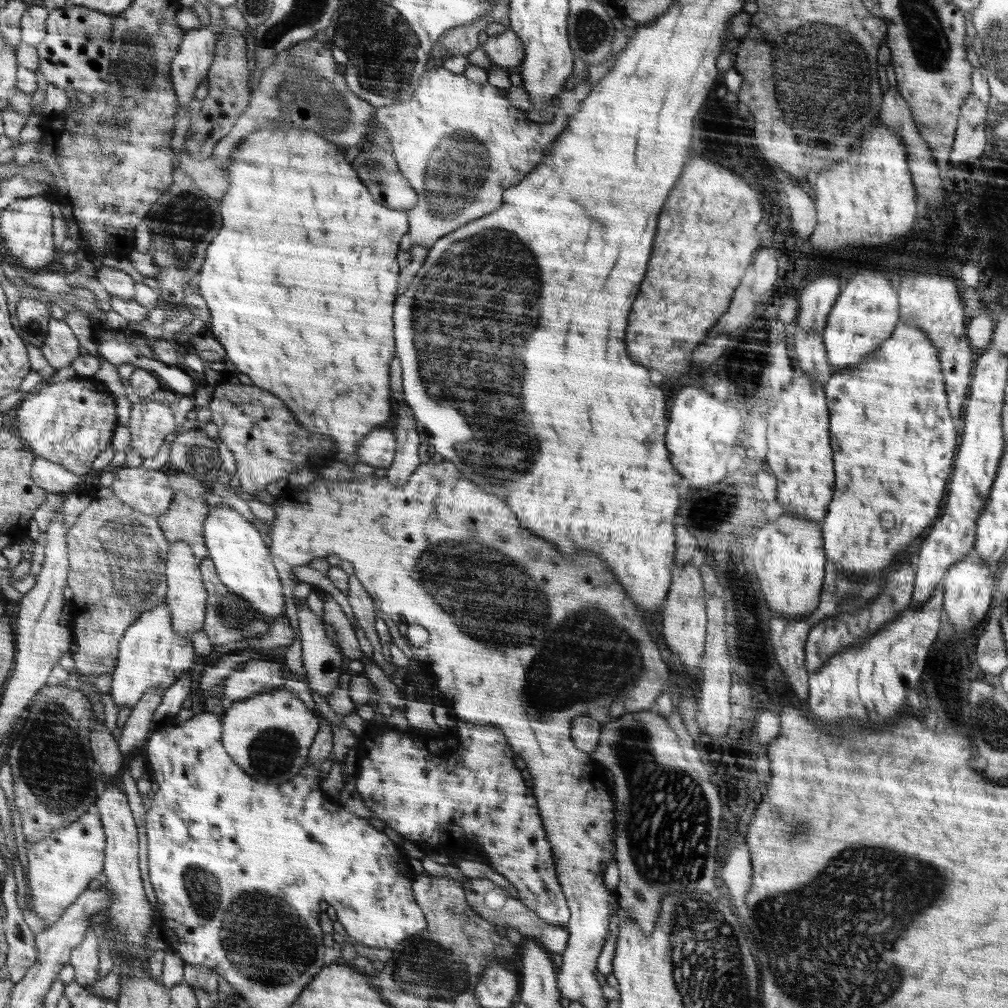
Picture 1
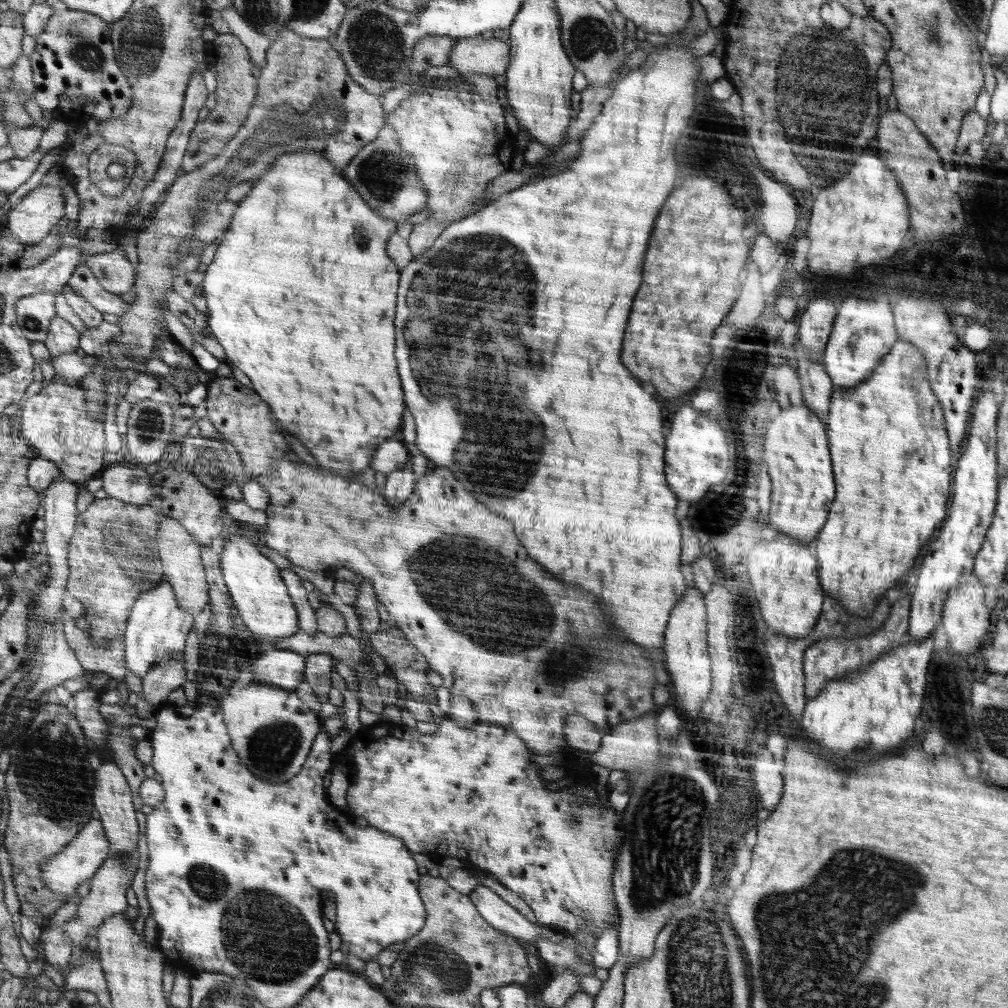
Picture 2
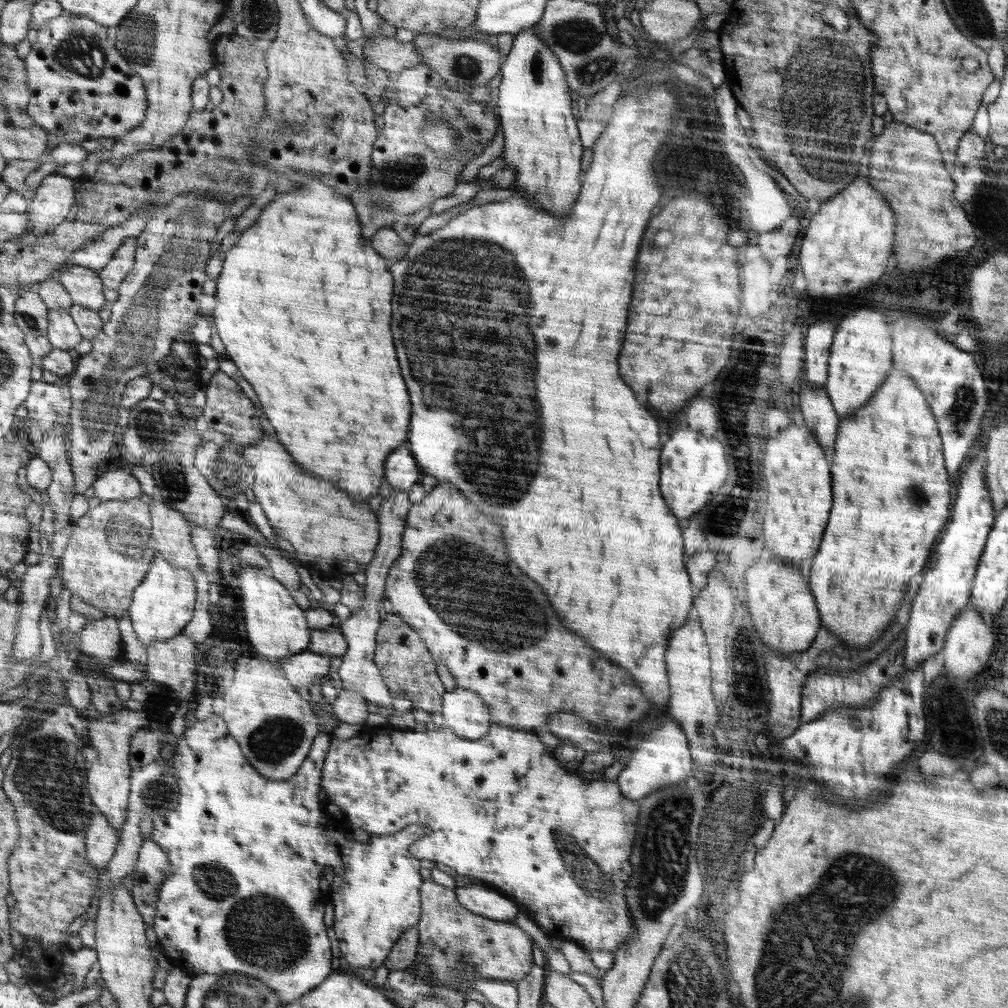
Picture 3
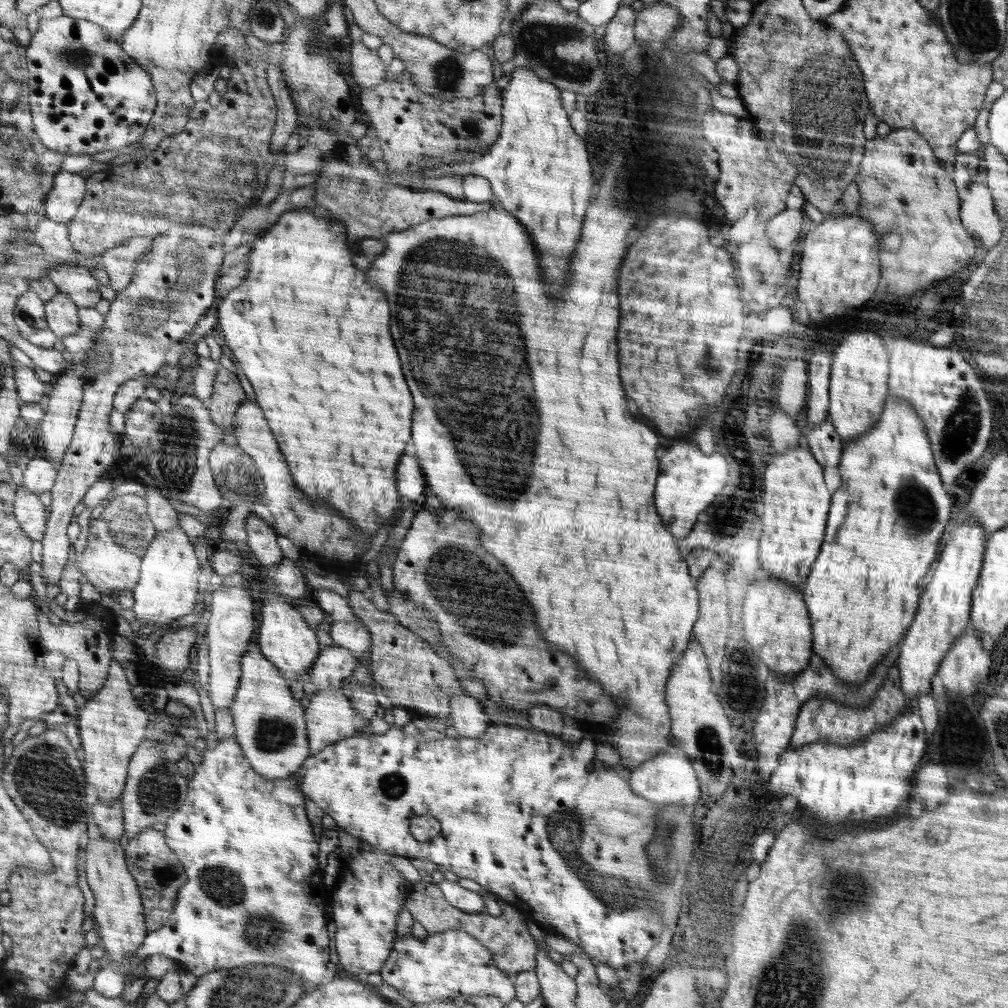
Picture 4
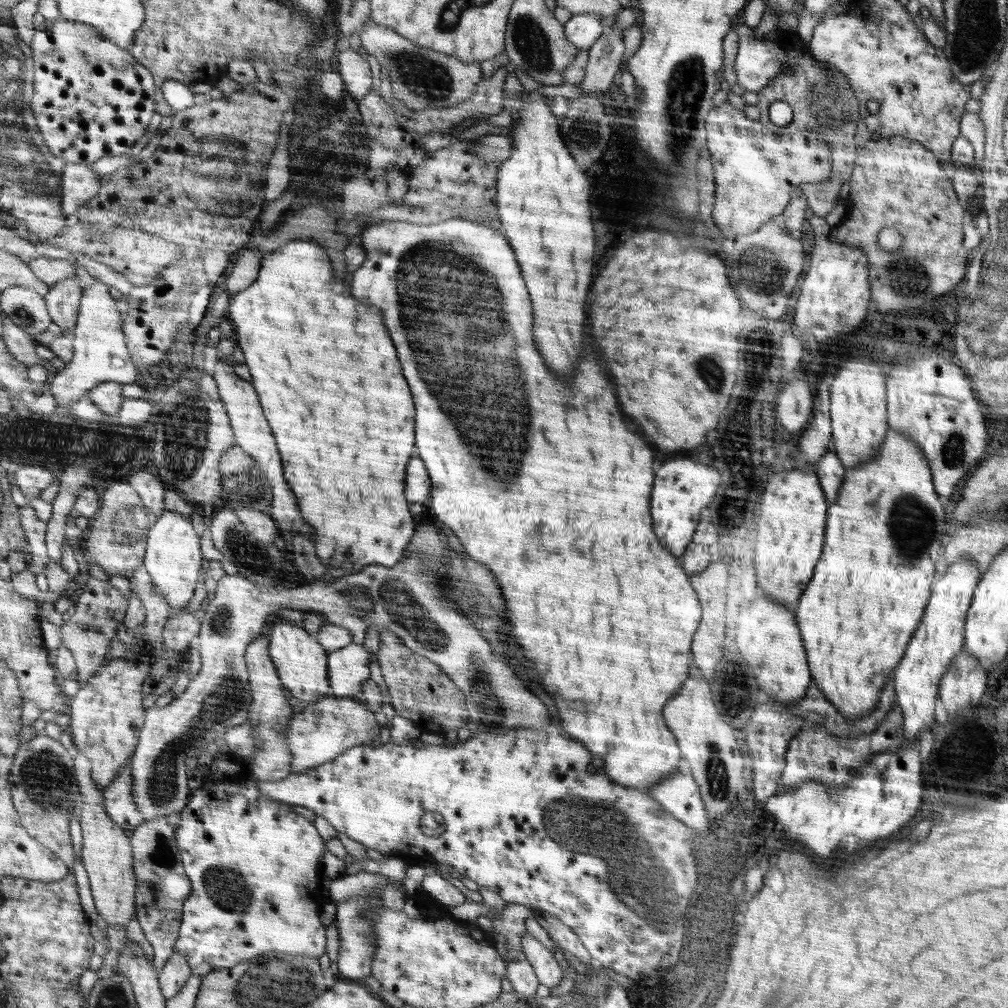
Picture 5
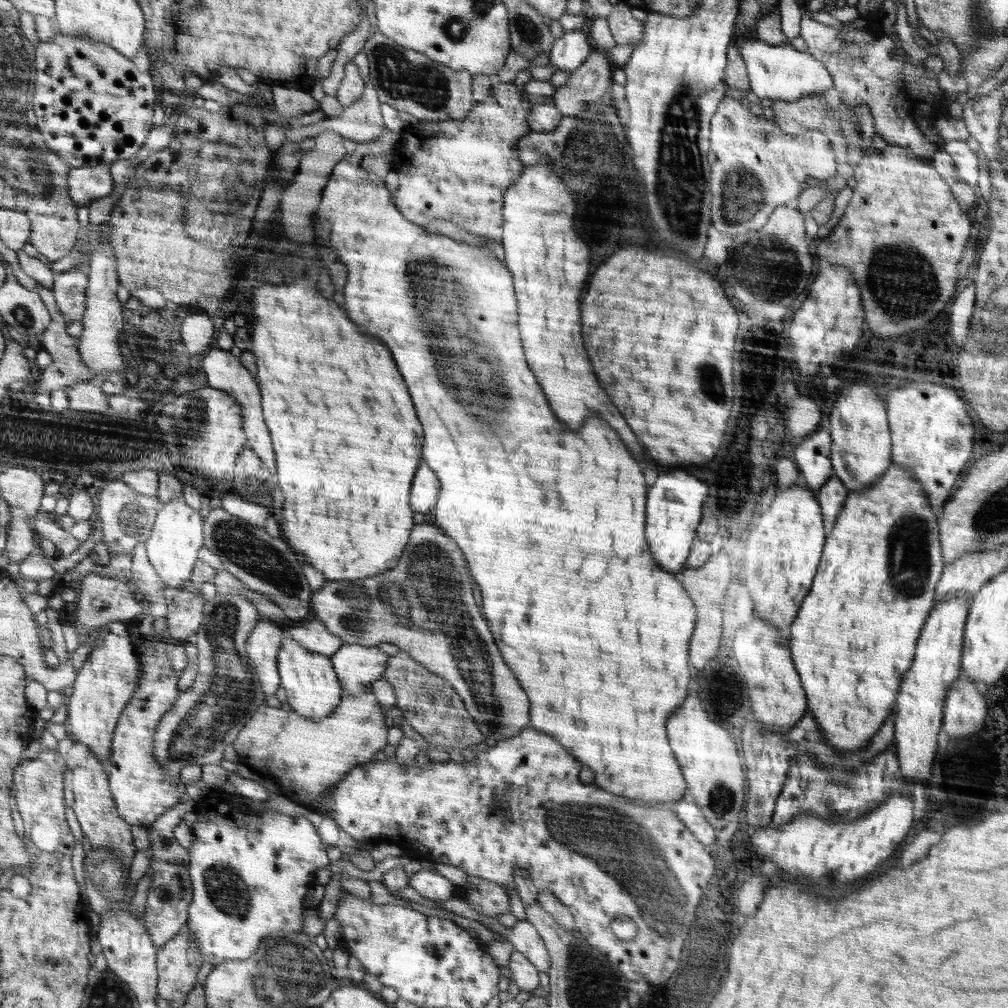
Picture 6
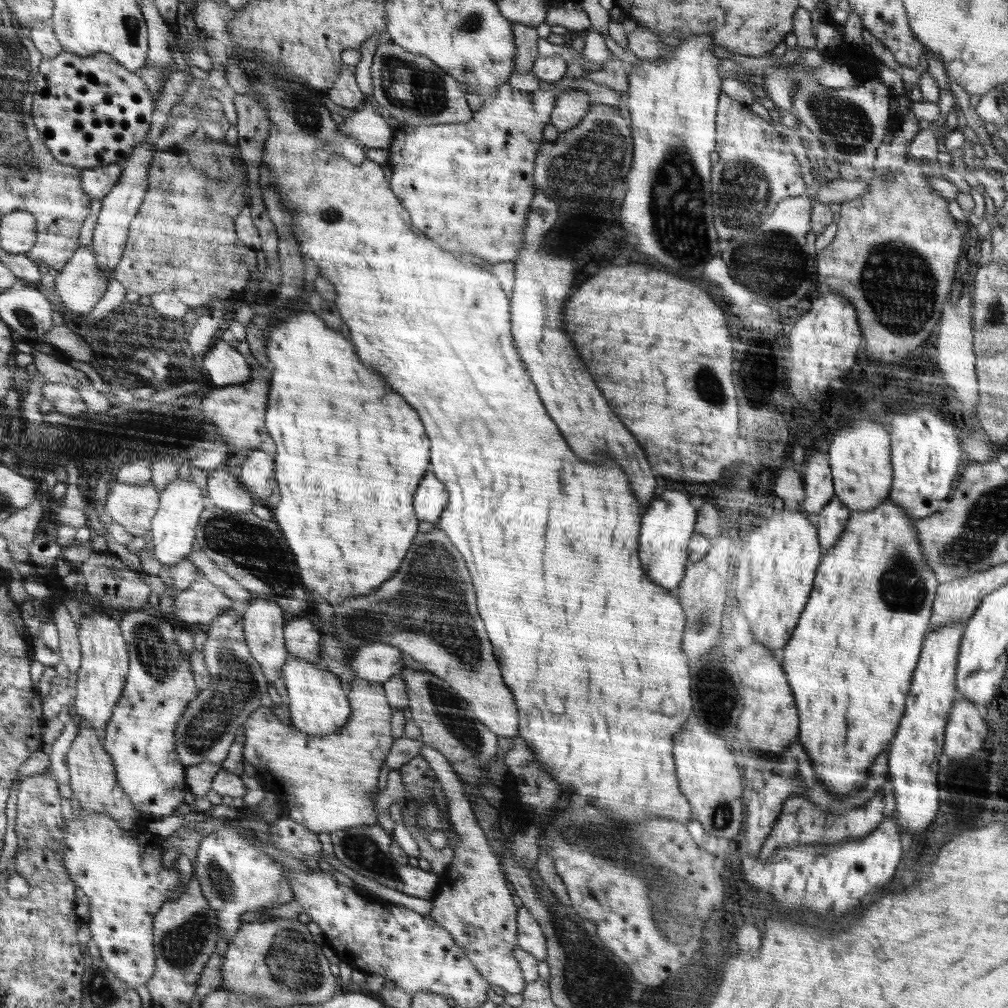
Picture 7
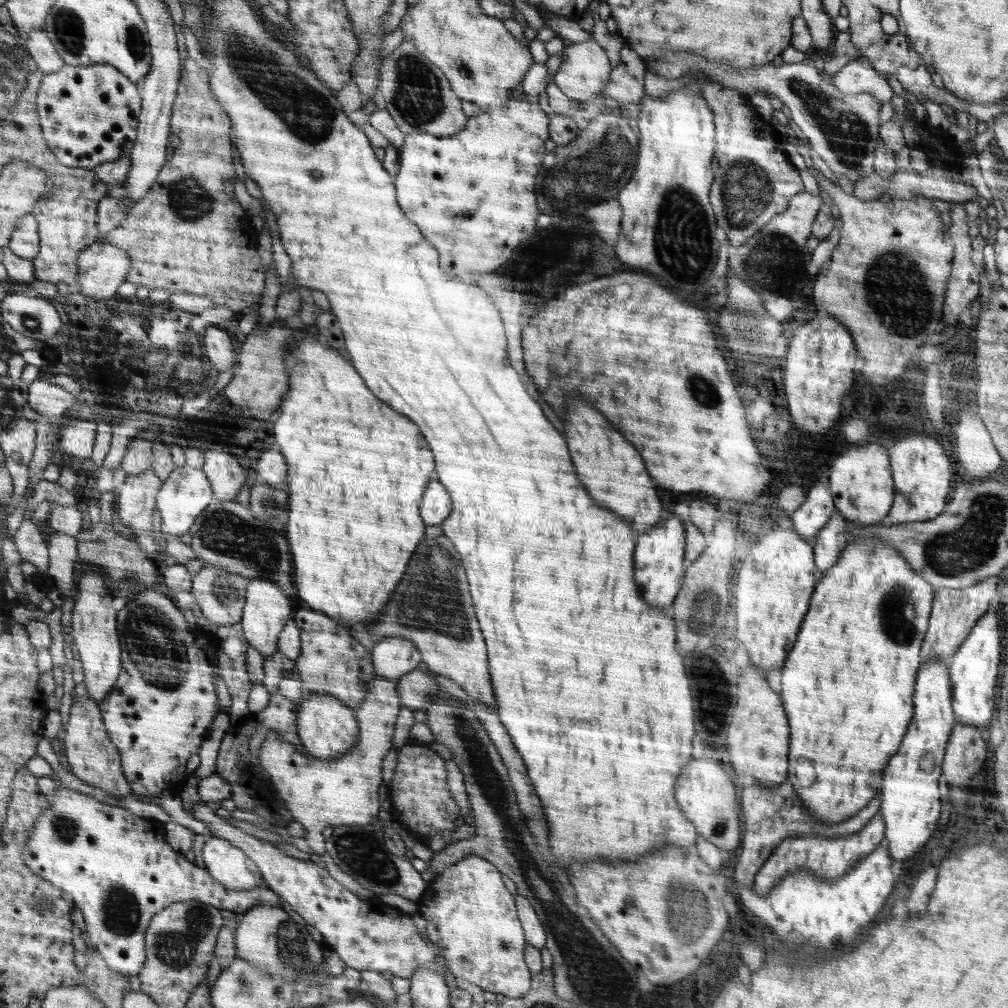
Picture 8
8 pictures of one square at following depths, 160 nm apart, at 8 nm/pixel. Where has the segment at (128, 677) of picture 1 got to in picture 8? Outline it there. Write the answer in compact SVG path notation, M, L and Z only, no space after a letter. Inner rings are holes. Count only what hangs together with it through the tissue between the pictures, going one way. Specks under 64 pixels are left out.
M187 464L175 467L164 481L163 488L159 490L157 502L157 508L163 520L162 531L160 531L163 540L166 540L170 535L179 538L189 532L199 514L210 504L212 489L211 482L203 469L192 468Z

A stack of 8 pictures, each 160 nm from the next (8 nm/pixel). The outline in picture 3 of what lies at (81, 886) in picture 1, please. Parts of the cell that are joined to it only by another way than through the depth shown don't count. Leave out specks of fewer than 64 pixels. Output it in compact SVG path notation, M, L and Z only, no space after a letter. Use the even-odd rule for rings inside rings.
M98 813L92 819L86 839L87 862L95 869L104 869L119 845L119 833L112 828L106 816Z

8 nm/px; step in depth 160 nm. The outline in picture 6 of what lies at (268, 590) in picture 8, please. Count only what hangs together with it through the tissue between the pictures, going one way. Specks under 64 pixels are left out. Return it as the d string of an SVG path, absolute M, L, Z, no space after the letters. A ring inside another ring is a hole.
M268 618L260 619L247 638L247 654L255 664L255 669L264 696L280 694L280 679L278 656L283 646L282 632Z

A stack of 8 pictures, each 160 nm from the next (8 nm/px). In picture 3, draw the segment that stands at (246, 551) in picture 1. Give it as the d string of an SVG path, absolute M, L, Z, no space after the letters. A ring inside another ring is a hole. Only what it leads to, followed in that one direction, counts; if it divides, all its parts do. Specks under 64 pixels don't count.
M251 564L238 572L248 638L256 655L270 663L280 664L281 660L308 650L311 632L308 632L309 624L304 620L304 610L296 606L288 590L271 574L271 570Z

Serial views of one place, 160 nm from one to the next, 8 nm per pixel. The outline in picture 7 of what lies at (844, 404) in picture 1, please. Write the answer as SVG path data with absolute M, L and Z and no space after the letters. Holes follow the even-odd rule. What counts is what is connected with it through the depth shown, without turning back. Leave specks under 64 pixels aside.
M889 496L872 510L866 512L852 510L845 532L841 534L836 544L827 550L818 565L814 589L810 596L810 602L807 602L808 610L804 610L804 618L800 618L800 626L796 628L796 638L792 636L783 648L784 658L782 658L781 667L784 668L784 674L792 689L796 709L798 709L800 732L797 740L804 750L808 750L807 755L812 758L812 770L816 770L816 776L820 778L820 782L824 782L826 790L830 790L831 794L838 798L843 798L845 794L852 794L868 781L868 770L870 770L872 762L878 758L876 754L884 752L886 746L890 746L893 736L898 731L898 725L904 715L906 696L910 690L913 673L918 666L920 653L929 630L929 619L932 616L933 600L938 584L932 569L924 562L917 537L916 521L901 506L896 506Z

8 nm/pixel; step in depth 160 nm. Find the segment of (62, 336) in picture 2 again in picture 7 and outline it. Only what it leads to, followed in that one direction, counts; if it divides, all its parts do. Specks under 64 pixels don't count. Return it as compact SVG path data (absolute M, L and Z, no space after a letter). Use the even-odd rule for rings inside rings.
M89 246L80 247L56 276L56 288L52 295L60 298L72 312L86 315L106 293L108 282L102 274L92 249Z

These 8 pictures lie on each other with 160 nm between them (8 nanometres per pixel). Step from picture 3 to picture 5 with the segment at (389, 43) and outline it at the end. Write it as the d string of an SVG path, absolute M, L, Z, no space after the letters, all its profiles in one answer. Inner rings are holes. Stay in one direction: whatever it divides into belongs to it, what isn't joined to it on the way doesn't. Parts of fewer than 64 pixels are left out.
M344 46L338 51L339 73L352 98L360 100L372 87L372 70L365 56Z

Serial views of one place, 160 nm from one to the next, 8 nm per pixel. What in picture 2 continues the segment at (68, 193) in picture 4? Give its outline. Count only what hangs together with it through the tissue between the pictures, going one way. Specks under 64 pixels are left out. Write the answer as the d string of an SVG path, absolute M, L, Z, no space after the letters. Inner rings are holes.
M46 181L31 190L24 196L16 207L12 208L5 217L3 230L13 237L18 238L19 242L34 246L47 239L51 234L54 224L64 216L64 198L62 198L62 189L57 181Z

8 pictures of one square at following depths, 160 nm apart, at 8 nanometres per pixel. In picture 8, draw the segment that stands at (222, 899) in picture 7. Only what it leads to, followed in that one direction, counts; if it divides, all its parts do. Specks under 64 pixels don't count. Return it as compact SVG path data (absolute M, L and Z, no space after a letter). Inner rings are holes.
M208 837L202 860L208 874L227 889L243 891L266 886L255 861L227 839Z

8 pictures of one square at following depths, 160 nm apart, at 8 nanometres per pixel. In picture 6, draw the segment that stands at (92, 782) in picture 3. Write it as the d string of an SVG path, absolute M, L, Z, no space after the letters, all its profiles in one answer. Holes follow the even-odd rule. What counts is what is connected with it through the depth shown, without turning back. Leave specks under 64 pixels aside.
M104 631L100 643L85 657L73 682L74 693L65 699L63 717L66 726L70 726L70 736L78 744L86 745L105 767L109 765L114 730L118 728L118 720L134 694L139 666L139 656L134 652L132 640L122 637L122 634Z

